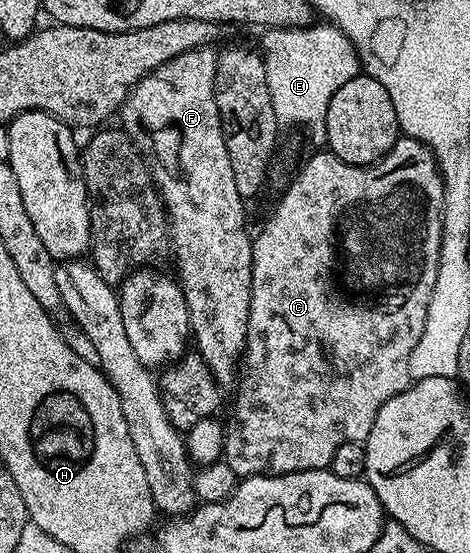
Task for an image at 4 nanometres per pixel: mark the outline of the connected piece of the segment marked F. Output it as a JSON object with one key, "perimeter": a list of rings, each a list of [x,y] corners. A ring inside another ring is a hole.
{"perimeter":[[[212,47],[192,48],[189,52],[179,54],[171,58],[163,66],[159,66],[153,72],[148,72],[138,84],[134,84],[129,90],[129,96],[119,109],[120,127],[129,136],[138,152],[145,158],[145,164],[149,167],[149,173],[153,179],[153,185],[157,187],[157,193],[161,195],[161,201],[165,205],[168,225],[168,243],[173,244],[173,256],[177,259],[176,279],[181,285],[185,301],[189,307],[189,326],[192,339],[197,339],[196,351],[205,359],[209,369],[213,371],[213,377],[222,386],[232,385],[235,373],[239,368],[239,361],[245,351],[245,339],[247,338],[247,322],[249,321],[249,307],[251,306],[251,270],[253,269],[253,240],[251,232],[245,229],[245,204],[246,201],[239,194],[235,186],[235,174],[231,170],[231,157],[227,154],[227,142],[223,138],[223,126],[219,118],[219,110],[215,102],[215,70],[217,69],[218,53]]]}

